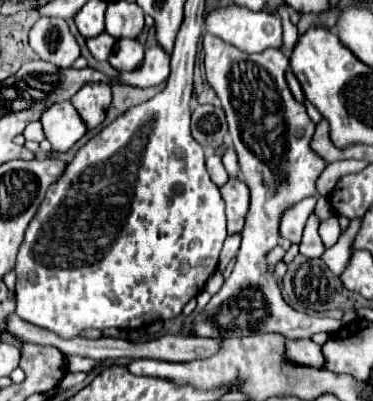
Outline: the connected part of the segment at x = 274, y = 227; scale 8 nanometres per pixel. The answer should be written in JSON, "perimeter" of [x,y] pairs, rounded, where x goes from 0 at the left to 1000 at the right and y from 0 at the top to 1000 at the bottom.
{"perimeter":[[[555,82],[544,97],[544,132],[550,132],[555,207],[582,232],[592,267],[609,287],[614,332],[619,332],[630,377],[641,387],[646,436],[673,476],[673,516],[668,516],[668,536],[657,551],[657,576],[646,581],[646,616],[635,631],[630,671],[614,686],[614,696],[603,696],[598,716],[566,741],[566,751],[550,761],[550,771],[517,796],[512,830],[523,840],[587,840],[587,845],[657,840],[657,835],[684,835],[684,830],[748,830],[769,845],[828,845],[861,825],[898,830],[925,810],[920,800],[845,796],[823,781],[807,781],[807,776],[791,776],[786,766],[775,766],[748,726],[743,696],[727,691],[727,681],[716,671],[716,631],[748,601],[753,526],[764,526],[764,516],[775,516],[828,486],[845,486],[850,481],[845,451],[850,451],[855,431],[871,421],[871,406],[828,367],[828,352],[845,332],[845,307],[828,297],[818,262],[791,252],[791,242],[780,237],[769,202],[764,202],[764,172],[775,162],[775,147],[748,122],[721,122],[721,127],[684,132],[684,137],[651,132],[635,117],[603,107],[598,97],[576,92],[566,82]]]}

